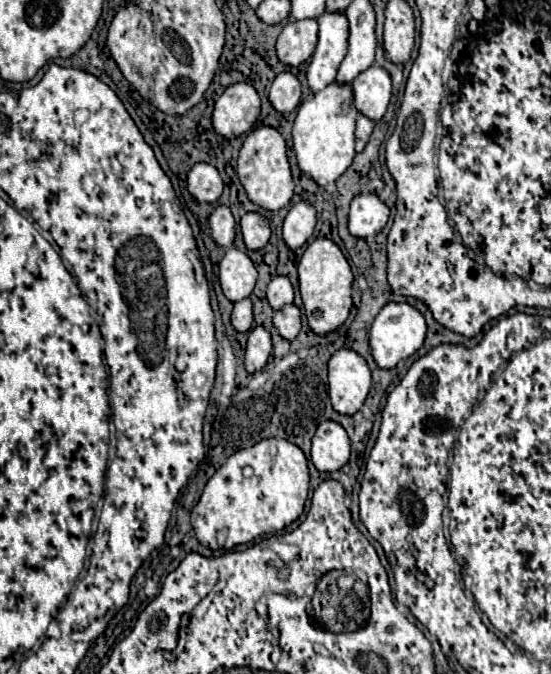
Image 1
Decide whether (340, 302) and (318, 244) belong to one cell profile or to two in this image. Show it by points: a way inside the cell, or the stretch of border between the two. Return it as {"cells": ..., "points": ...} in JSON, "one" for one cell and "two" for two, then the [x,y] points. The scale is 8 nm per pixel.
{"cells":"one","points":[[331,270]]}

